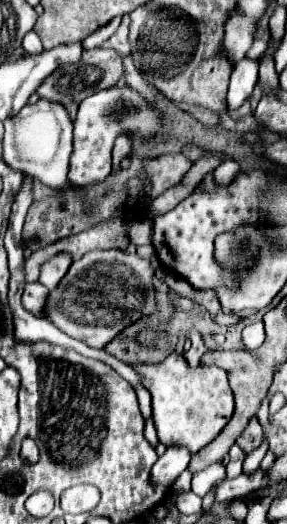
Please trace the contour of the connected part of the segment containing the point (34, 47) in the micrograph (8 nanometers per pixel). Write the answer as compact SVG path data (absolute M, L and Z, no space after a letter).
M30 31L30 33L24 37L24 51L26 51L26 53L40 53L40 51L44 51L44 47L42 47L42 43L40 43L40 37L38 37L34 31Z

